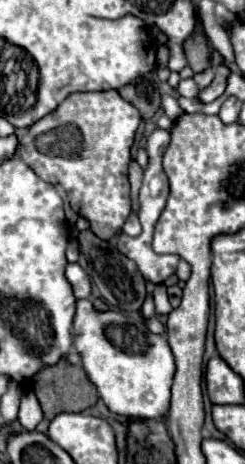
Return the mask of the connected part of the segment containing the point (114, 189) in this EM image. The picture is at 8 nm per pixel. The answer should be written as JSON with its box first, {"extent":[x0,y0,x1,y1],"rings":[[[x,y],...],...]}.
{"extent":[17,90,139,240],"rings":[[[117,90],[73,92],[57,110],[29,126],[19,142],[17,154],[41,180],[61,184],[71,208],[89,220],[91,230],[101,236],[101,240],[111,240],[121,232],[131,212],[127,166],[139,124],[139,110],[125,102]]]}

